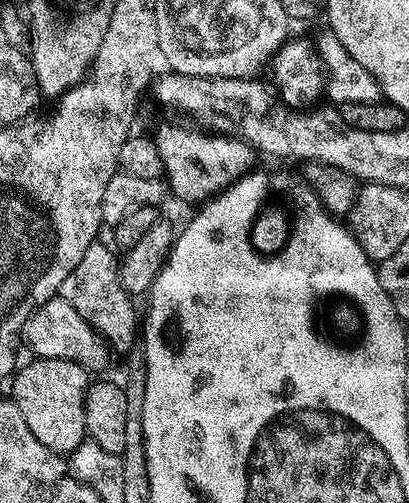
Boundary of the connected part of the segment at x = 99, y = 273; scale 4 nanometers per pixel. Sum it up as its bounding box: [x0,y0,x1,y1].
[60,240,139,352]

